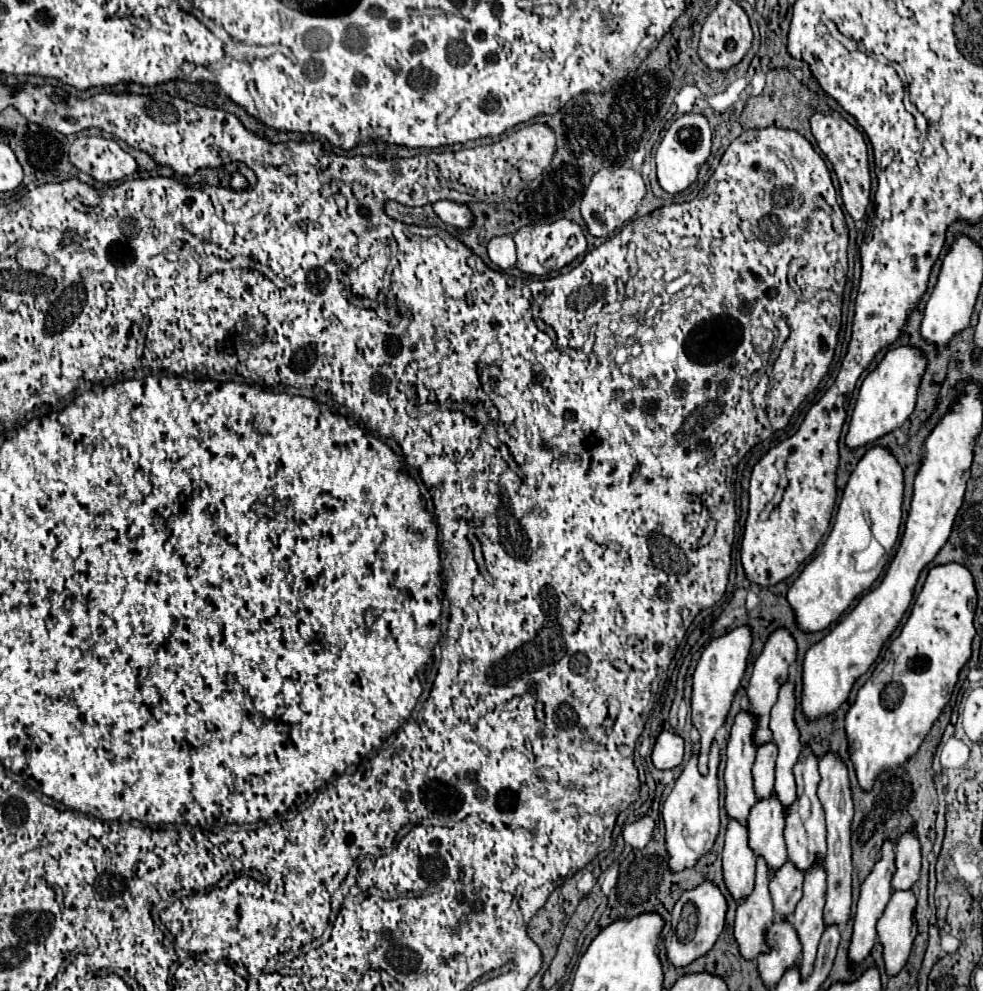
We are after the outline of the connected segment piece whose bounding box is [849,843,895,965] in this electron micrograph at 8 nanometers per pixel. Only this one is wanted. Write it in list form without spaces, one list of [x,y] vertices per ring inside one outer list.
[[[885,843],[885,847],[881,849],[883,859],[873,867],[869,879],[865,879],[865,883],[861,885],[853,923],[853,937],[849,945],[849,961],[853,965],[859,965],[875,945],[875,923],[883,915],[891,897],[889,875],[893,875],[893,849],[893,843]]]

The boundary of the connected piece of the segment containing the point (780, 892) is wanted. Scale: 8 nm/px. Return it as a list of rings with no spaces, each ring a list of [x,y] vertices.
[[[785,863],[777,875],[771,875],[769,883],[771,901],[777,919],[789,919],[803,897],[803,875],[793,867],[793,863]]]

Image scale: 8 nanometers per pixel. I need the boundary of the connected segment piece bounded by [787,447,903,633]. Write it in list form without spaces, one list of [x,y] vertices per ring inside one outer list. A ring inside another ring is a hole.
[[[883,447],[869,449],[849,477],[839,509],[835,513],[833,529],[825,539],[821,553],[813,557],[809,565],[805,565],[801,575],[789,587],[787,601],[795,613],[795,623],[801,631],[815,633],[827,629],[851,607],[851,603],[863,591],[867,591],[875,583],[899,537],[901,505],[903,505],[901,465],[887,449]]]

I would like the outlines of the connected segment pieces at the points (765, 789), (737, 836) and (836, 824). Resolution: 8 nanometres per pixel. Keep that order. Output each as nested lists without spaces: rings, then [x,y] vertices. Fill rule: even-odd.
[[[767,743],[765,747],[757,749],[757,759],[753,765],[753,781],[755,781],[757,799],[769,799],[773,795],[775,759],[777,759],[777,745],[775,743]]]
[[[729,821],[725,833],[725,847],[723,847],[723,881],[729,895],[739,903],[745,899],[755,885],[755,859],[753,851],[749,851],[749,835],[747,827],[741,823]]]
[[[829,753],[819,761],[819,789],[817,797],[825,811],[827,821],[827,859],[825,859],[825,873],[827,873],[827,903],[823,909],[825,927],[837,925],[843,927],[849,921],[851,911],[851,819],[853,819],[853,799],[849,789],[847,767],[837,759],[837,755]]]

